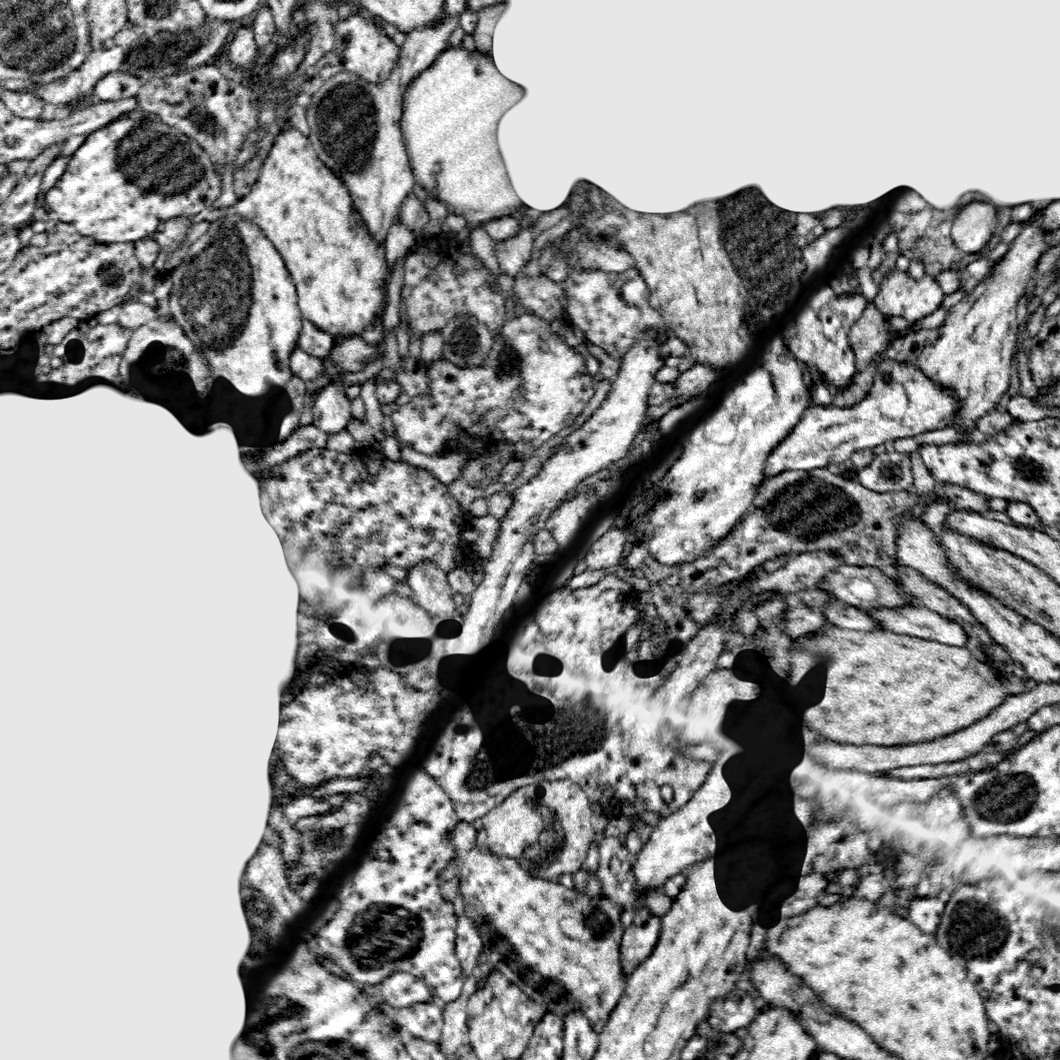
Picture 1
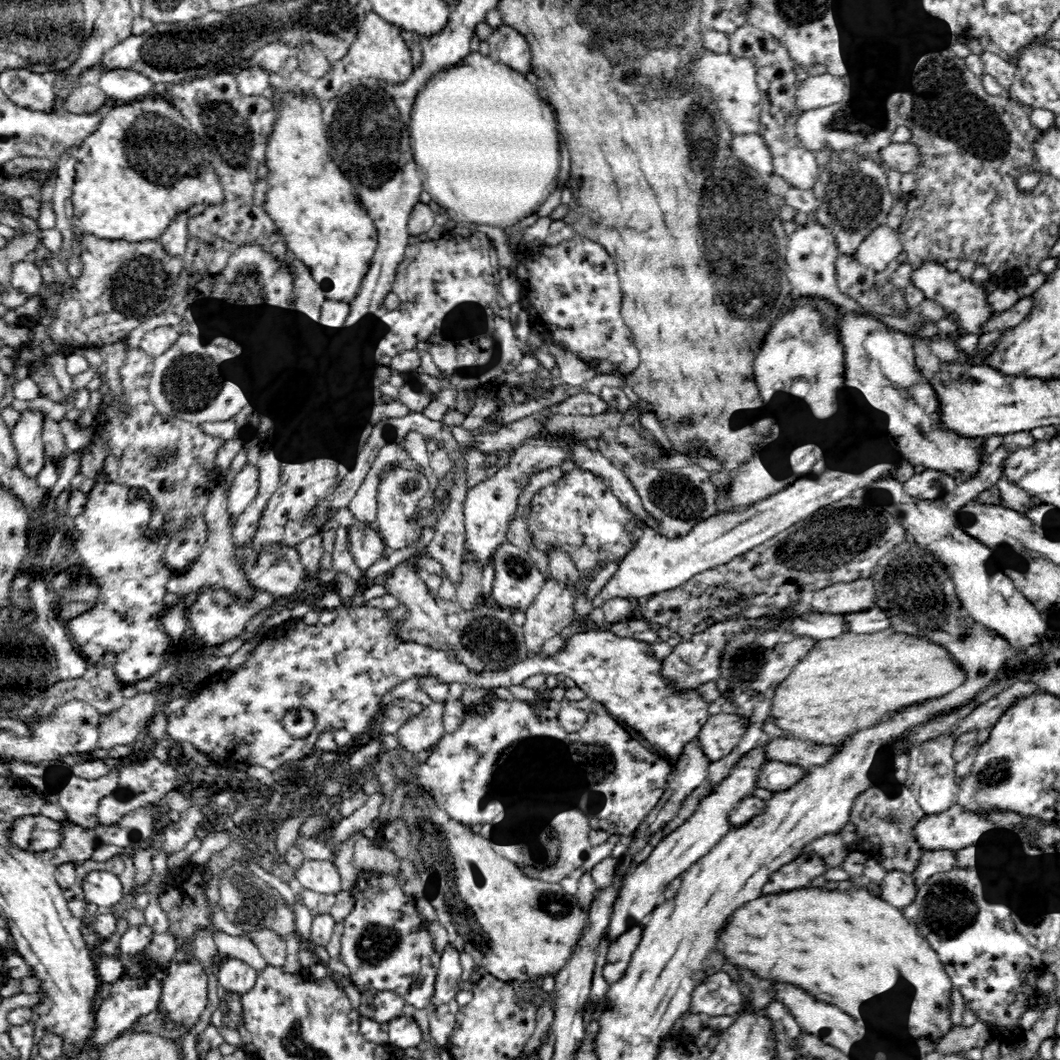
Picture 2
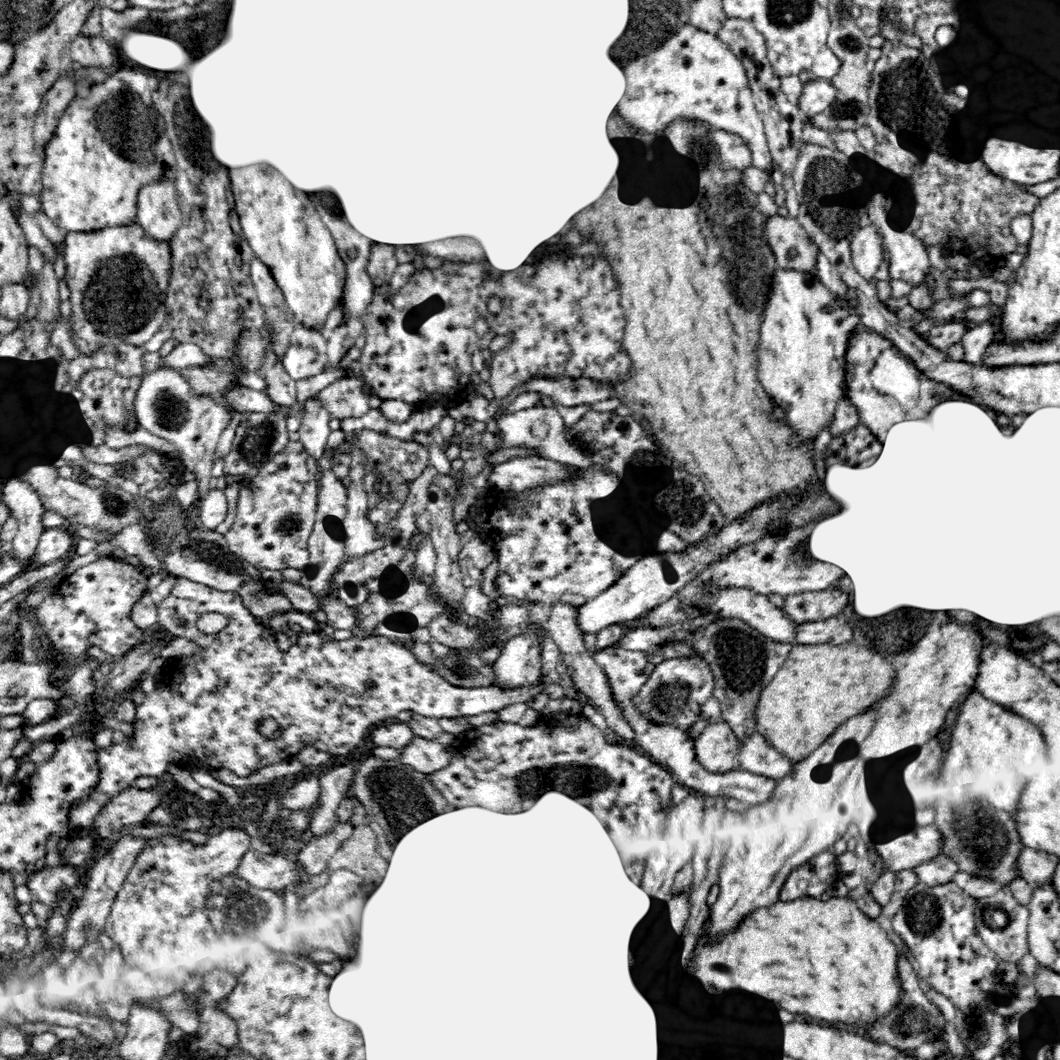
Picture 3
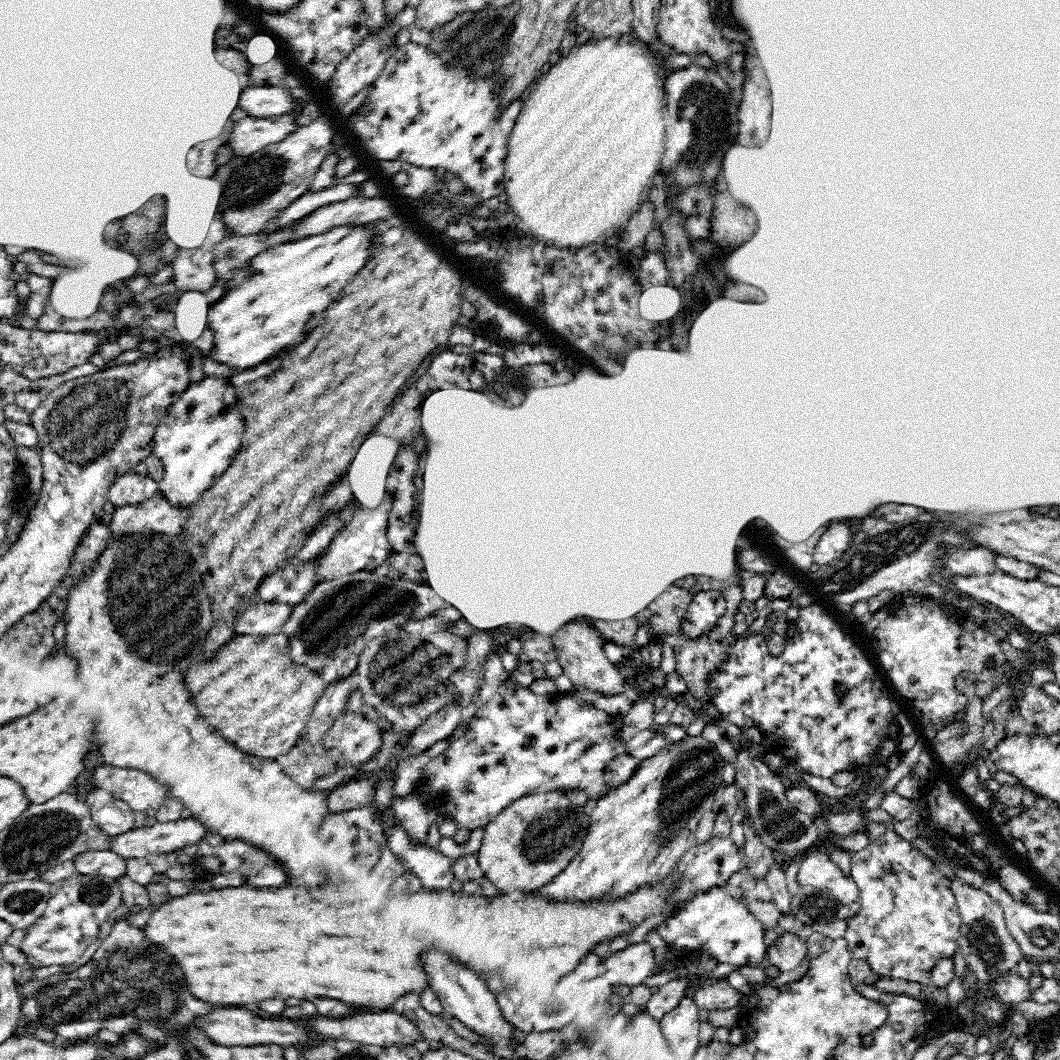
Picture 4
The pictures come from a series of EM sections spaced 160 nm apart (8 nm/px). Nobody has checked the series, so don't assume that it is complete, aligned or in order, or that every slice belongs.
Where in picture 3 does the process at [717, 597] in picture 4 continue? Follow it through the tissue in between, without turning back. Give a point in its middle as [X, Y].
[321, 693]

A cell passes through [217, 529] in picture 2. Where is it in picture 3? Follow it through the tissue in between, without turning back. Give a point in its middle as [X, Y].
[164, 405]

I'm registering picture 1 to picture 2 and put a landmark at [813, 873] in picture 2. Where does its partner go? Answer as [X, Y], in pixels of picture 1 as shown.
[832, 884]

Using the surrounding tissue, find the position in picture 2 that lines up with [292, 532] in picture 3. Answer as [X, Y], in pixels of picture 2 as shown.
[324, 494]

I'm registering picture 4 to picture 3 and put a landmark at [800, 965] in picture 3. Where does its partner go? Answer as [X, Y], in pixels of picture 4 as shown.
[240, 955]

